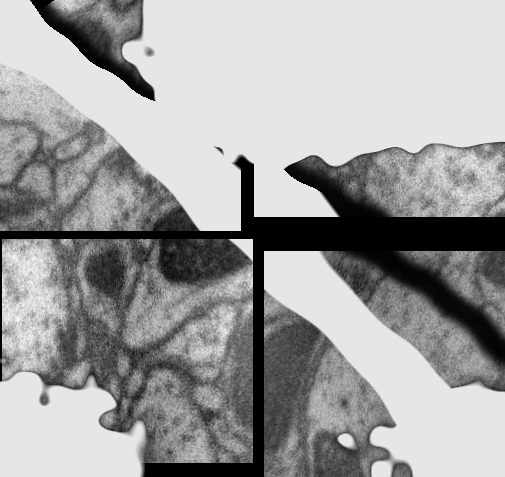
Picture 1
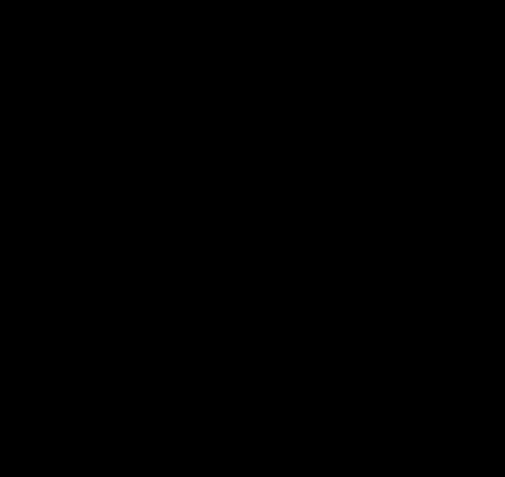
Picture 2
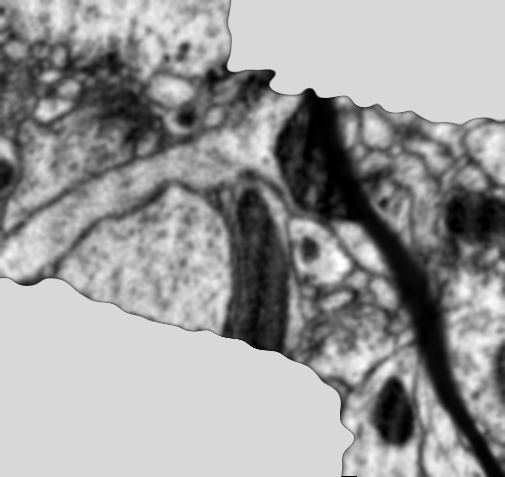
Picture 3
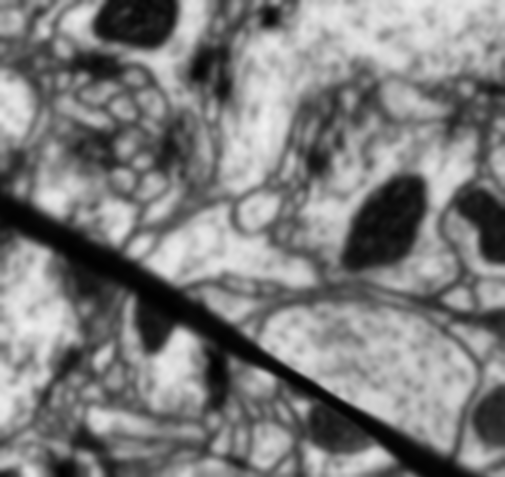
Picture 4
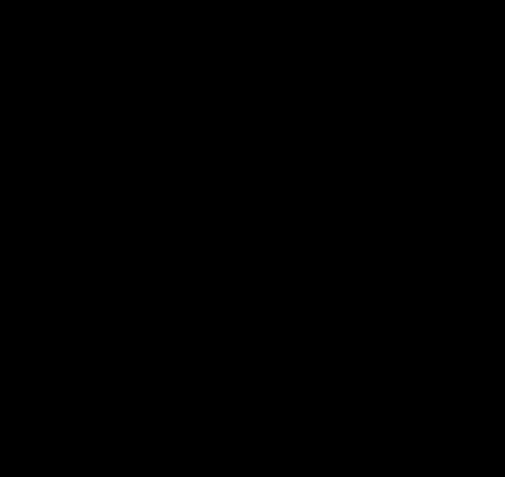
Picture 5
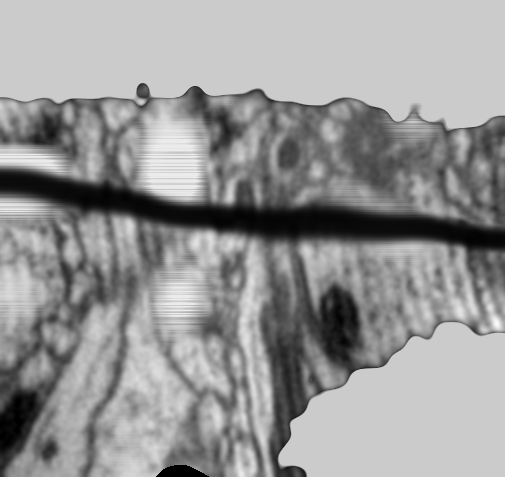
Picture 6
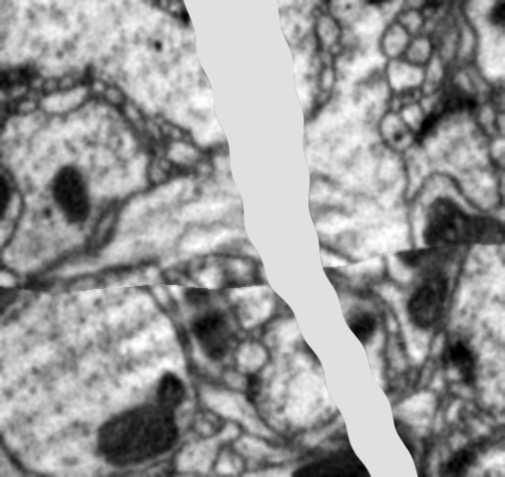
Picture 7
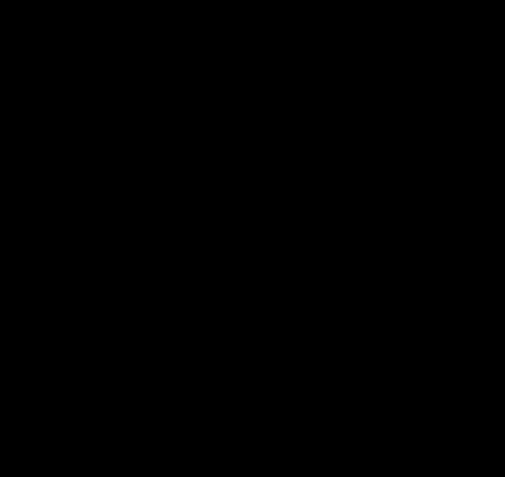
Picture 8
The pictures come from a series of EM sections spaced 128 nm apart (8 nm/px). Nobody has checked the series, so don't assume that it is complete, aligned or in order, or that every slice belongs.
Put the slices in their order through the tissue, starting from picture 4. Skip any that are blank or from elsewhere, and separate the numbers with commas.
4, 7, 1, 3, 6

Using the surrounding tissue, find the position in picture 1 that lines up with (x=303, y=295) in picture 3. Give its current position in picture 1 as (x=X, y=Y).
(x=218, y=379)

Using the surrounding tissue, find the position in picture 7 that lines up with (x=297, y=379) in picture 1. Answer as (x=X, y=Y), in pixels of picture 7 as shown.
(x=187, y=325)

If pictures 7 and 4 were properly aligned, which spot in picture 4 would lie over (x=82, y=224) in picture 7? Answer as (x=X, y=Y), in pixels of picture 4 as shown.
(x=373, y=256)

